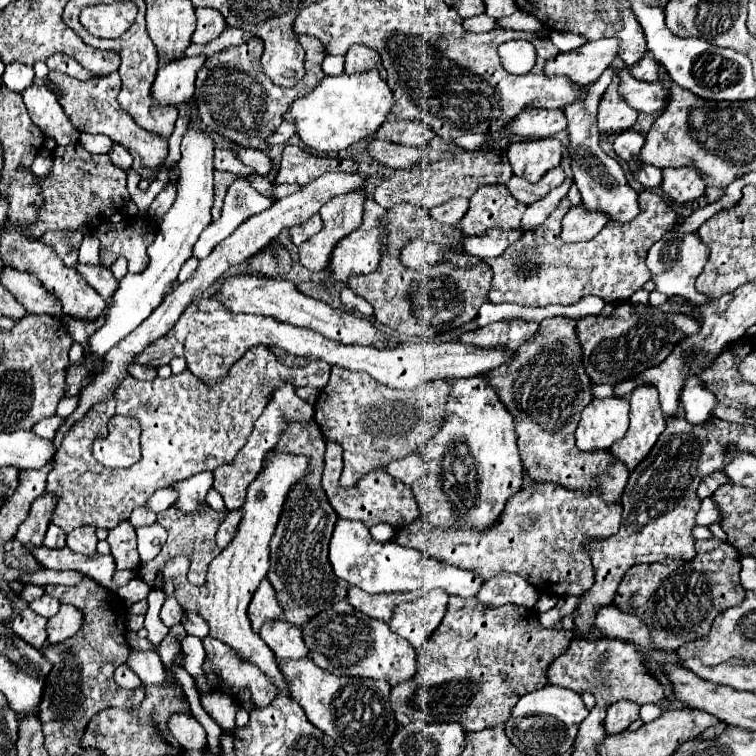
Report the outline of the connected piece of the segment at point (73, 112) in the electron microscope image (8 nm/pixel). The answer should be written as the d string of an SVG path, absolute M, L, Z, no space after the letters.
M50 71L48 79L60 89L58 101L64 107L72 125L78 131L82 131L82 133L104 133L114 143L120 143L126 149L134 149L140 155L142 165L148 167L148 169L154 169L154 167L164 163L164 159L168 155L168 141L164 137L148 133L140 125L136 125L136 121L120 107L120 103L118 103L120 75L118 73L110 73L106 77L94 77L94 79L88 79L88 81L78 81L78 79L64 75L64 73Z

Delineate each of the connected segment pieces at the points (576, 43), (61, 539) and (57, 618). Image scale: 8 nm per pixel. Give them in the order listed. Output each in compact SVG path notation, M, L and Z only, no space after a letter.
M551 31L549 39L560 52L574 50L587 42L587 40L580 35L558 31Z
M50 523L46 537L44 537L44 545L50 549L62 549L66 545L66 533L58 525Z
M60 605L60 611L48 619L48 643L62 643L78 633L82 613L72 605Z

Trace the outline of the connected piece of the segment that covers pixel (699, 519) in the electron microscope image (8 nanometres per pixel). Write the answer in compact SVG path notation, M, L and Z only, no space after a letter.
M712 497L702 499L702 507L696 513L696 525L712 525L712 523L720 523L720 521L722 521L722 513L714 505Z

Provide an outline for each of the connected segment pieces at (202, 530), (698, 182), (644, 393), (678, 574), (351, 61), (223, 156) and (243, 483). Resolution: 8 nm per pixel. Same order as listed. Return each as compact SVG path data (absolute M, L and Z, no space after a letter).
M202 505L202 511L198 511L198 513L182 513L178 507L170 507L166 511L158 513L156 523L160 523L168 531L168 539L166 539L162 551L152 561L140 563L140 567L138 567L140 579L144 583L148 583L152 589L158 589L158 585L160 585L160 571L164 567L160 563L166 563L170 557L174 557L178 553L184 553L184 555L188 555L192 559L192 571L190 571L192 579L190 581L194 585L204 585L206 573L208 573L208 565L220 553L220 547L216 545L214 537L216 537L216 531L218 531L220 523L226 519L226 515L228 515L228 511L214 511L208 505Z
M676 167L676 169L662 169L664 181L662 181L662 193L676 201L686 203L694 201L704 195L704 181L700 173L696 173L694 167Z
M642 385L630 395L630 429L626 437L608 451L632 471L650 453L664 427L666 419L658 403L658 391Z
M708 539L708 541L696 541L696 557L692 561L684 559L664 559L650 565L634 565L626 577L622 579L622 585L616 591L614 605L630 615L638 615L652 631L652 643L662 651L676 651L688 641L706 637L710 631L710 625L714 617L728 607L734 607L744 601L744 587L738 579L740 573L740 553L724 541Z
M352 45L352 49L346 53L346 73L362 73L368 69L376 69L382 79L386 79L386 69L382 67L380 55L374 49L368 49L364 45Z
M216 149L214 155L214 167L218 171L232 172L236 175L247 176L253 174L254 170L242 163L232 151L224 151L224 149Z
M284 381L276 391L274 391L274 397L272 401L266 405L264 413L258 417L256 425L254 425L254 431L252 435L248 437L246 445L238 451L238 455L234 457L232 463L228 465L222 465L214 471L214 489L222 493L224 497L224 505L228 511L234 511L234 509L242 509L244 501L246 501L246 489L248 485L256 479L256 475L262 471L262 465L264 465L264 457L266 453L276 445L280 433L286 429L286 423L288 421L312 421L314 417L314 407L308 405L306 401L302 401L300 397L296 397L294 393L294 385L290 381Z

